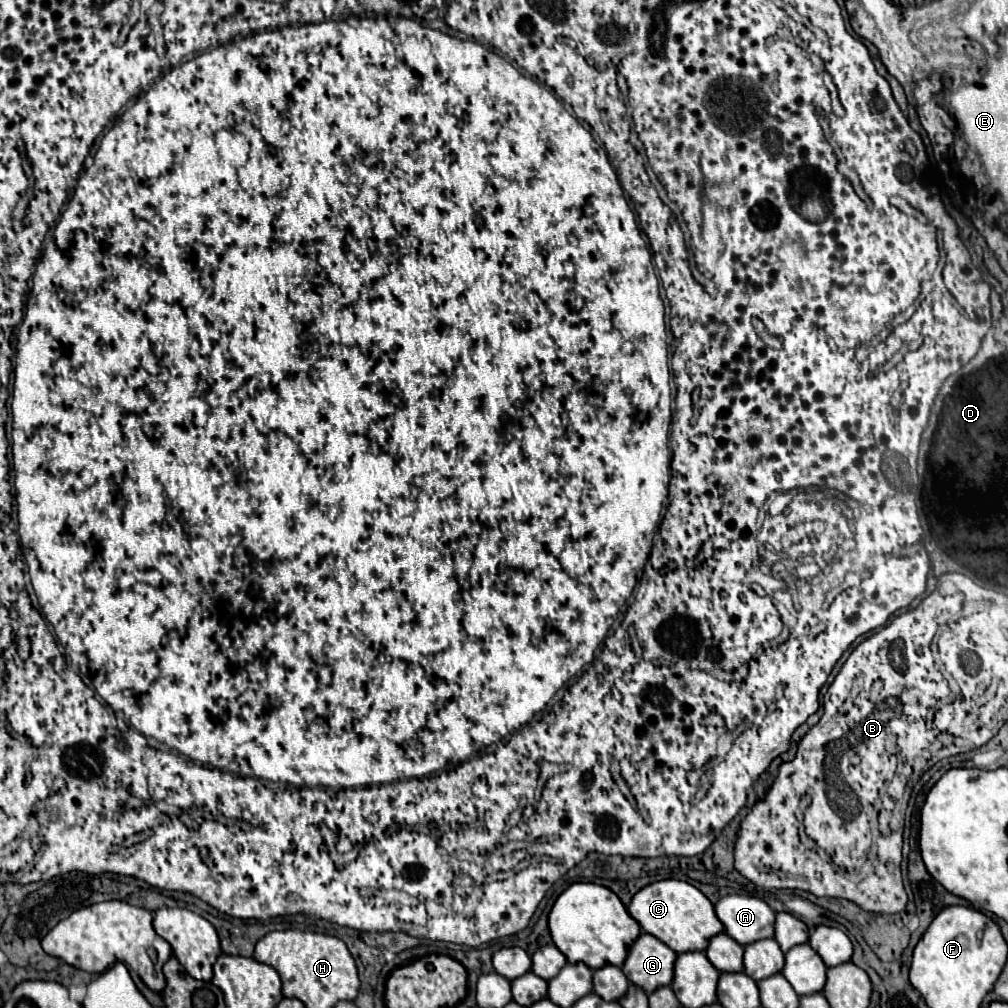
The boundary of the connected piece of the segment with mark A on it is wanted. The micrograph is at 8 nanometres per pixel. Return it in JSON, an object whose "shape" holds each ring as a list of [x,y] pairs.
{"shape":[[[725,895],[717,905],[715,913],[739,945],[749,945],[759,939],[773,937],[775,911],[757,897],[749,895]]]}

